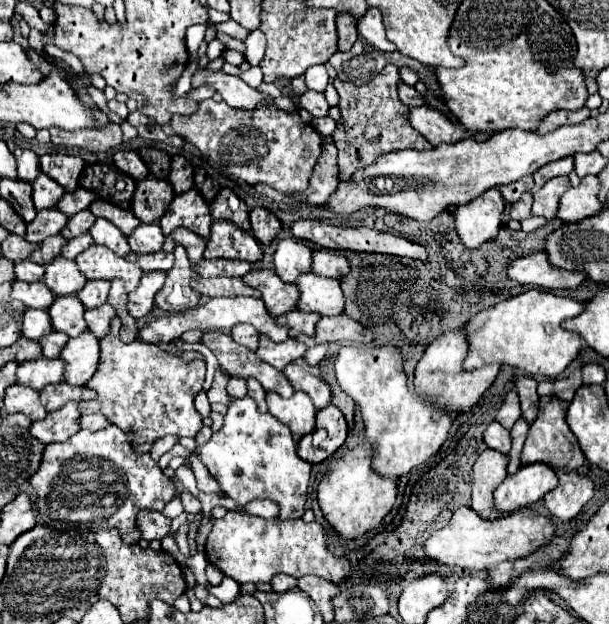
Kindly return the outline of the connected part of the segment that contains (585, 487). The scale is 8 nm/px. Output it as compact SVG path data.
M559 471L557 477L559 485L549 491L543 501L553 521L567 523L577 517L583 505L593 497L593 481L587 475L579 475L577 471Z

